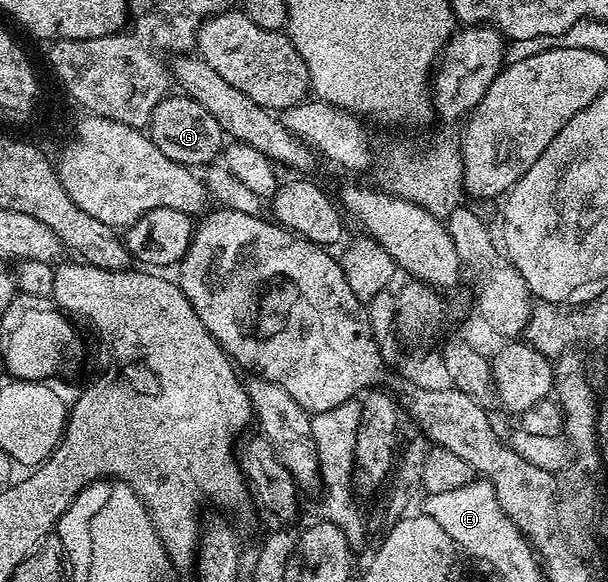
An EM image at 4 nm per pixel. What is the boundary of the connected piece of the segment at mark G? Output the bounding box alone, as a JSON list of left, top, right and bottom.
[150,95,226,167]

